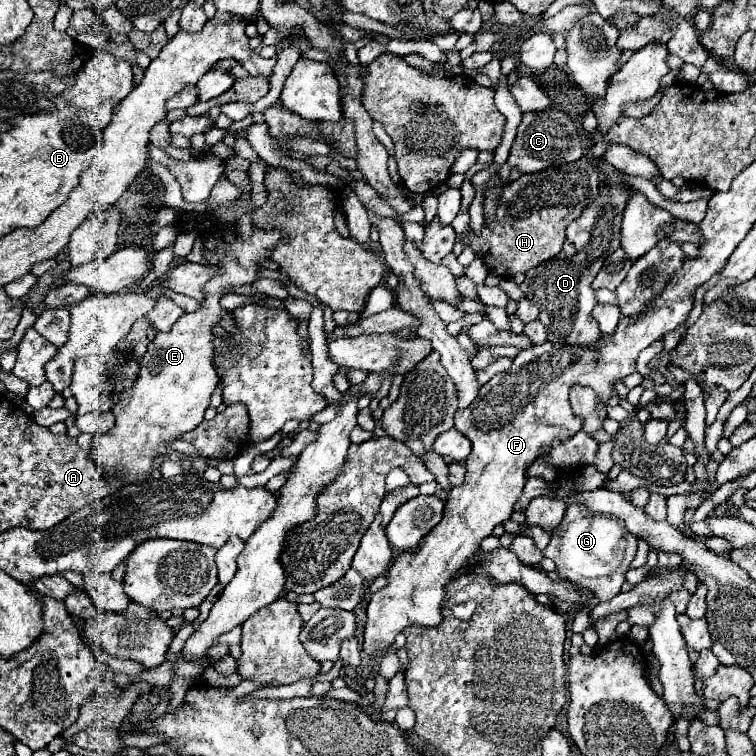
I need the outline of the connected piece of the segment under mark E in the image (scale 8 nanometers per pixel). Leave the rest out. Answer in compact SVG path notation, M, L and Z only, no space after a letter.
M254 230L250 240L236 236L230 242L224 242L222 250L226 258L220 262L224 274L212 278L204 286L206 300L202 302L200 310L180 316L170 332L158 332L154 342L148 344L148 352L140 362L140 372L134 386L124 390L112 408L116 418L114 428L102 436L93 436L94 448L90 451L90 458L101 470L126 484L142 484L150 480L154 470L152 466L158 456L164 456L166 460L176 456L168 444L178 440L180 434L194 430L204 420L204 410L210 404L210 394L218 384L218 376L212 364L214 334L210 332L212 326L220 322L220 314L224 312L218 300L222 294L226 294L228 286L252 284L258 278L258 262L270 258L272 246L278 242L280 232L276 230Z

